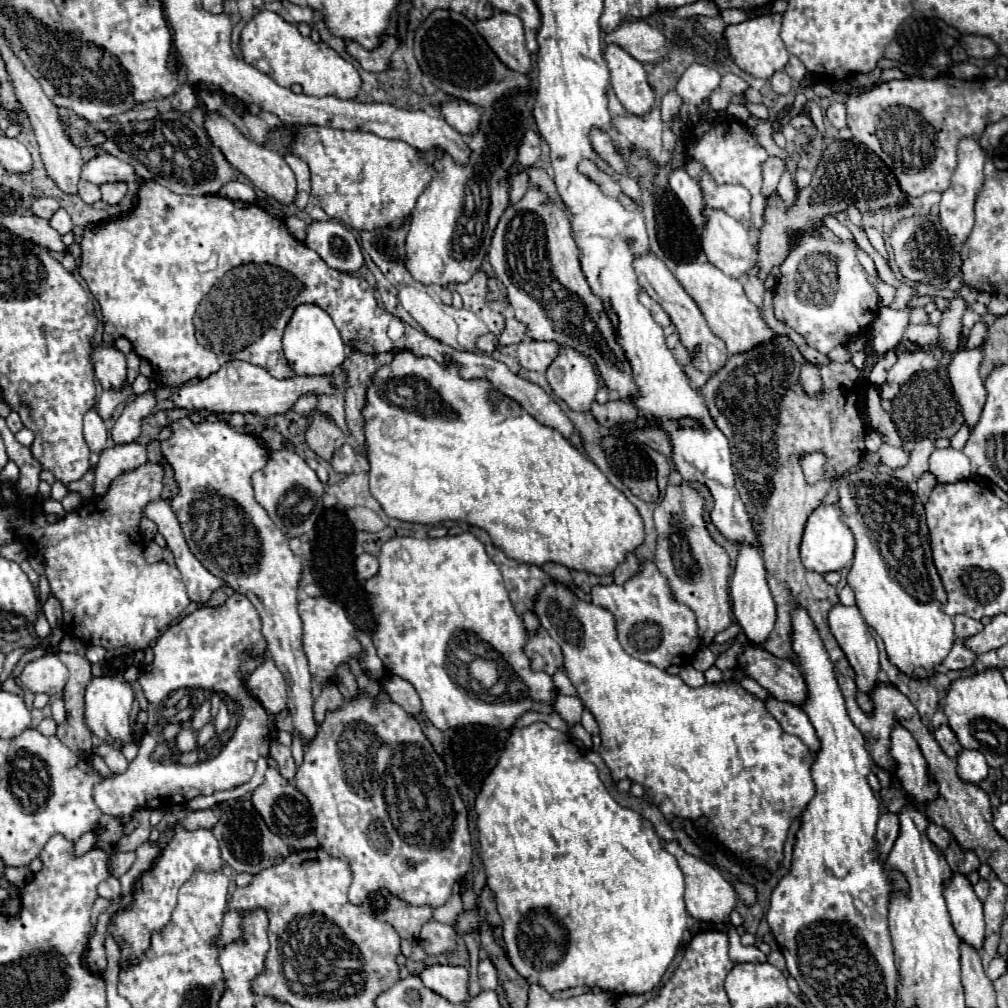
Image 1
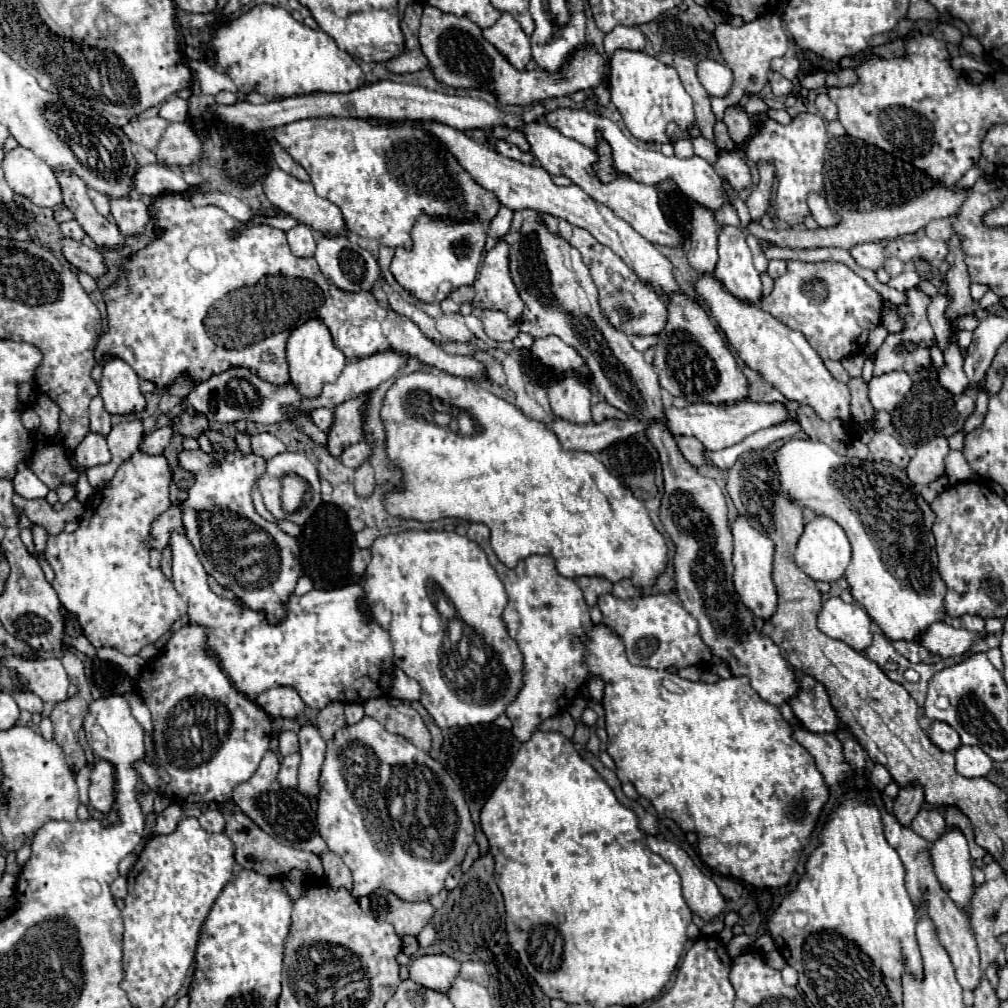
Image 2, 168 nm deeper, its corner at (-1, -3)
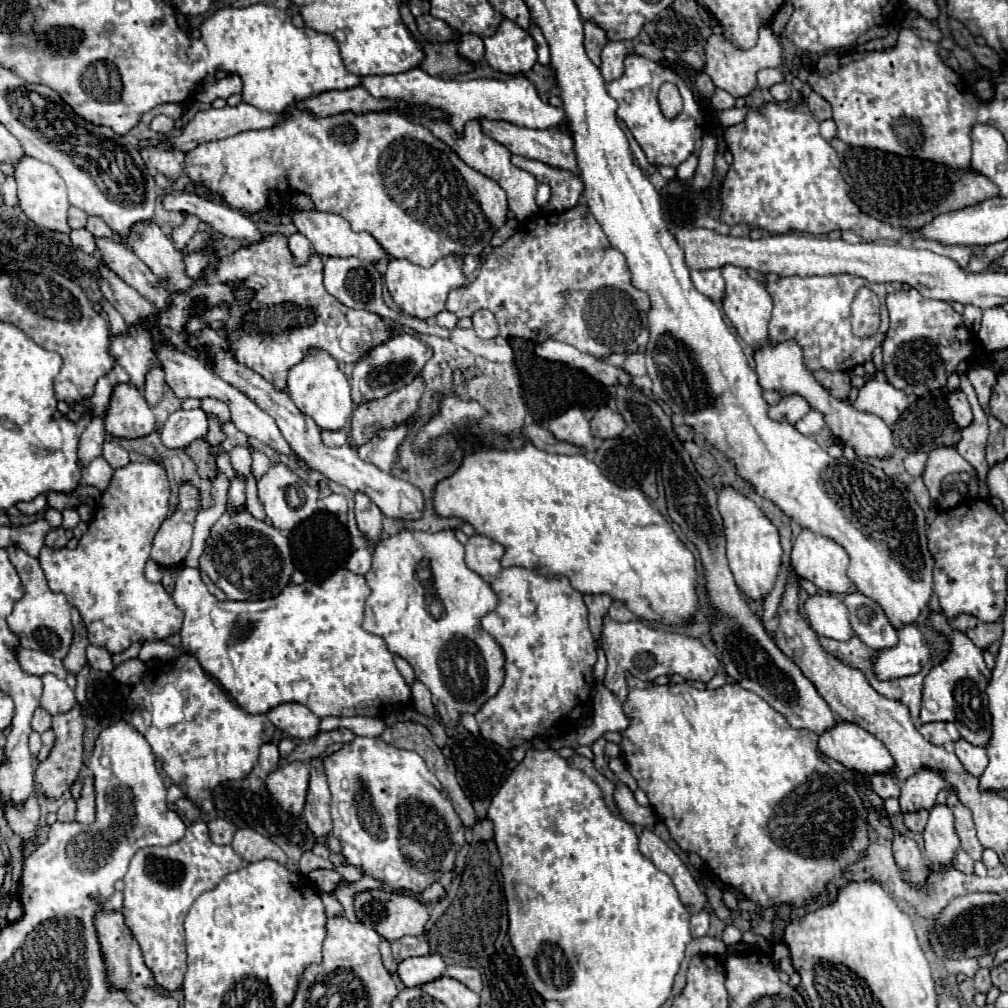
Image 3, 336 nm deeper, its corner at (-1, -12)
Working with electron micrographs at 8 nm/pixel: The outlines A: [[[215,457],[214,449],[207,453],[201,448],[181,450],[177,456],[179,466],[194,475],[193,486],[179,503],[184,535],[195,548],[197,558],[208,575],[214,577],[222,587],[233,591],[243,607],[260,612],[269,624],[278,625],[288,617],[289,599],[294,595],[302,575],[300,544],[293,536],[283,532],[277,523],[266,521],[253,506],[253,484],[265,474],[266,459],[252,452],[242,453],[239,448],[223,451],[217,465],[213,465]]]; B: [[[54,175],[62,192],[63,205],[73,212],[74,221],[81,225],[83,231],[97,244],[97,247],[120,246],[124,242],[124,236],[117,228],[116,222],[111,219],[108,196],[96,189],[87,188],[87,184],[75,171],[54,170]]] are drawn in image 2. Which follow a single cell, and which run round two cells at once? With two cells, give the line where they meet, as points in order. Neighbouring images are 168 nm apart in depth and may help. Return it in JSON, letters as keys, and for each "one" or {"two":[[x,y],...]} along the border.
{"A":"one","B":{"two":[[88,188],[87,194],[94,208],[99,213],[110,218]]}}

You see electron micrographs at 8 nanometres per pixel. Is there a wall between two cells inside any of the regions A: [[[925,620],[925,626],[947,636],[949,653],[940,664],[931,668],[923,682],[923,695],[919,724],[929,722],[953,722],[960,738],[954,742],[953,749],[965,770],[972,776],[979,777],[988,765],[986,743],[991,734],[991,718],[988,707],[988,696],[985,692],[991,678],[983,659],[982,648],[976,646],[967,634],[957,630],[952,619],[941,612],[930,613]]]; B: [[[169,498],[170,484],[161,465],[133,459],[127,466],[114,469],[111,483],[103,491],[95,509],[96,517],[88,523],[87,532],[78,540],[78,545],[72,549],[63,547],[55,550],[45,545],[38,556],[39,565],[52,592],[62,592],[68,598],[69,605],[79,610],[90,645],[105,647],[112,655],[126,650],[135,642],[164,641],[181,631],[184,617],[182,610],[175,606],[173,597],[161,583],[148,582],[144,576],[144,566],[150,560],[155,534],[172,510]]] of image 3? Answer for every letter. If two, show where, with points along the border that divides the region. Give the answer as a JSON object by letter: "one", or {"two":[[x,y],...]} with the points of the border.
{"A":{"two":[[960,737],[976,745],[984,746]]},"B":"one"}

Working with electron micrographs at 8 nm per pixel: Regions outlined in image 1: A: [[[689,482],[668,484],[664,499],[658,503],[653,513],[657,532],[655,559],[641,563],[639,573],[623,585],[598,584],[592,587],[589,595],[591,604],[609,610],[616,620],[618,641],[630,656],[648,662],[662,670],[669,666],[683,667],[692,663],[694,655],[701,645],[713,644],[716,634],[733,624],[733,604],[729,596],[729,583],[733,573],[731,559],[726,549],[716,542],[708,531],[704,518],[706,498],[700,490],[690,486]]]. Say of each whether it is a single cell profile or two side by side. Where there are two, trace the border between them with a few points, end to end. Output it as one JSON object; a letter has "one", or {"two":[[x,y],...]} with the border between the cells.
{"A":{"two":[[653,560],[655,567],[669,585],[671,594],[684,603],[695,616],[701,644]]}}

